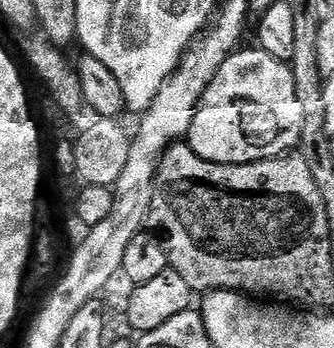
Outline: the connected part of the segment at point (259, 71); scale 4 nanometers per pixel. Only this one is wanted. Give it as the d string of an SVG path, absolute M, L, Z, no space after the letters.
M260 47L245 48L238 48L227 63L215 71L215 79L211 79L207 91L203 91L203 99L199 99L195 117L191 119L187 144L199 159L215 165L251 165L256 161L272 161L274 157L292 154L301 143L302 112L295 91L295 75L290 66L275 59L275 55L267 55L267 51Z

